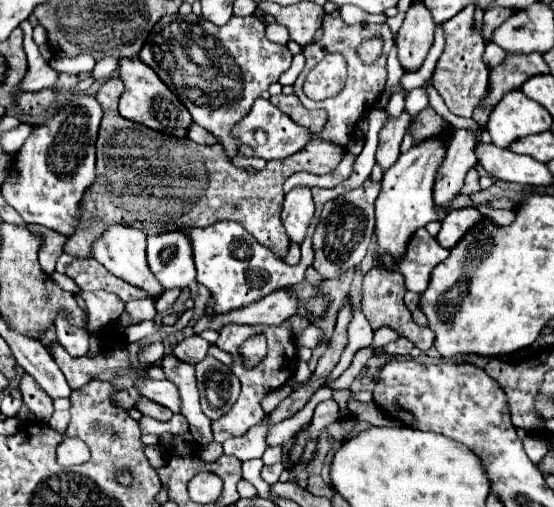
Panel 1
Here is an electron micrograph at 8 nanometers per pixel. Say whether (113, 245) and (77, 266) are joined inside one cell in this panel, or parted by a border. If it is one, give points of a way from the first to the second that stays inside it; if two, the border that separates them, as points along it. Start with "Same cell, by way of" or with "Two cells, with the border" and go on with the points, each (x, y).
Two cells, with the border (92, 256), (113, 275), (148, 291), (152, 298)

